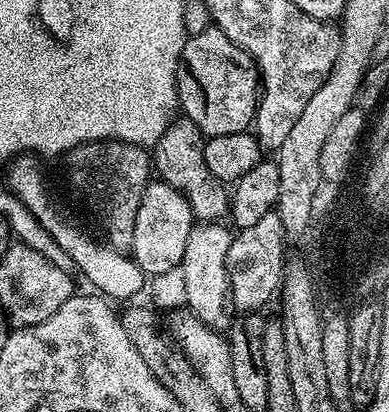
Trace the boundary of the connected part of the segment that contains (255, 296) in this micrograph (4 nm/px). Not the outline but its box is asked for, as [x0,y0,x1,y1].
[226,211,286,312]

